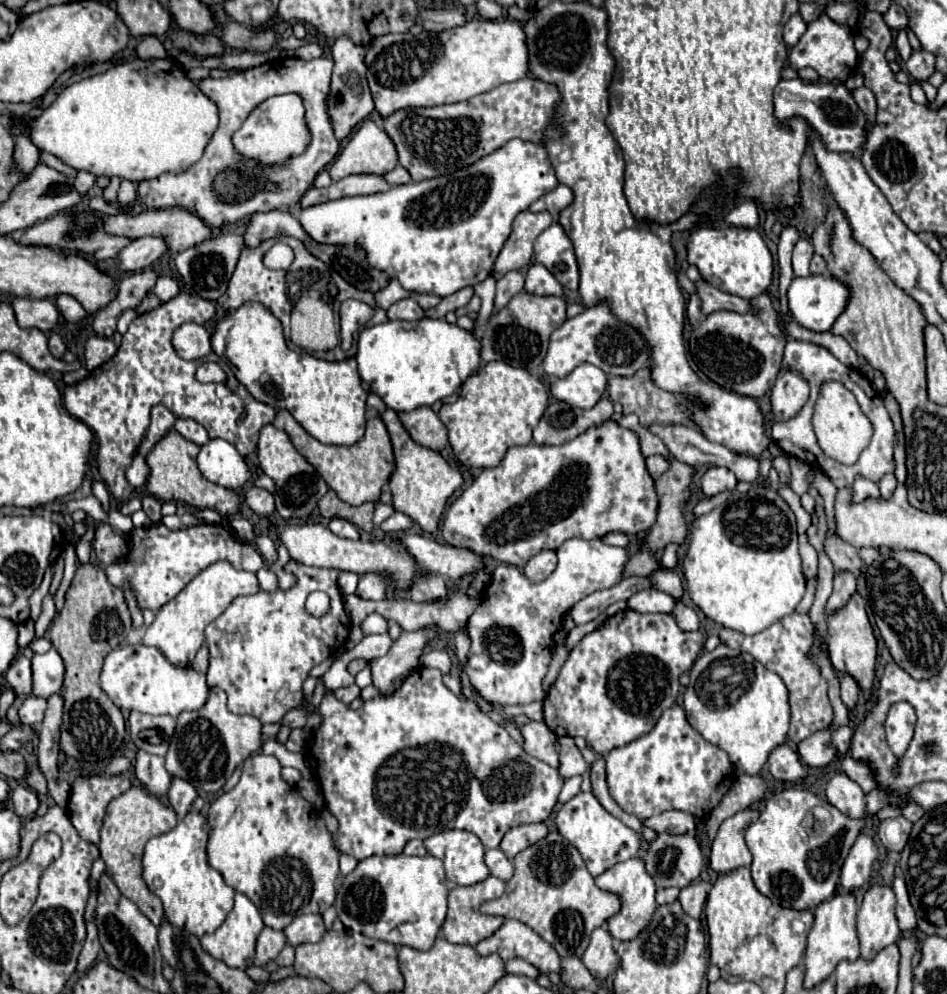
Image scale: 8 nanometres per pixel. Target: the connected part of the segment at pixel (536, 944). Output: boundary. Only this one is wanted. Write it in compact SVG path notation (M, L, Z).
M506 919L504 925L488 939L480 941L476 945L476 951L480 955L498 953L504 961L520 957L540 969L542 973L558 973L560 971L560 957L548 941L544 941L538 933L534 933L528 925Z

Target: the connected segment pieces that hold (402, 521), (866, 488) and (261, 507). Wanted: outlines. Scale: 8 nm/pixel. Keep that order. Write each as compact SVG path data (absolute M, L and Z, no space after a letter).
M394 513L392 517L388 517L382 525L380 525L380 529L384 531L384 533L396 533L396 531L406 531L406 529L410 529L414 523L412 523L412 519L408 517L408 515L404 515L404 513Z
M858 477L854 481L852 491L854 491L854 501L864 501L864 499L870 499L870 497L878 497L880 495L878 485L874 481L864 479L864 477Z
M260 487L248 489L248 493L246 493L246 505L248 505L252 511L256 511L258 515L266 515L266 517L276 511L272 493L266 491L266 489L260 489Z

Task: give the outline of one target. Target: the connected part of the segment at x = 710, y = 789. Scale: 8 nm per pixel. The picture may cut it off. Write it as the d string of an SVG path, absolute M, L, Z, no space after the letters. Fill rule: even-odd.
M674 703L672 707L668 707L660 721L654 725L654 729L650 733L646 733L644 737L638 737L636 741L630 741L624 747L616 747L608 753L606 757L606 777L608 777L608 787L610 787L610 795L612 799L626 811L636 815L640 821L652 817L652 815L660 815L664 811L676 809L676 811L686 811L694 817L704 817L708 815L724 797L724 793L728 791L730 783L732 783L732 763L728 759L728 753L722 751L720 747L704 741L704 737L700 737L700 733L696 733L690 723L686 721L686 713L684 709Z

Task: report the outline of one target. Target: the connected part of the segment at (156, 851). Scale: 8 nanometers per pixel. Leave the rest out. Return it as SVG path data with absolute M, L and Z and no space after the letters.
M190 811L184 819L178 821L174 829L152 837L146 843L142 859L144 881L148 883L152 893L162 899L166 919L176 927L184 927L196 937L214 933L224 923L228 911L234 905L234 889L228 887L222 875L208 865L208 835L210 825L206 817L198 811Z

